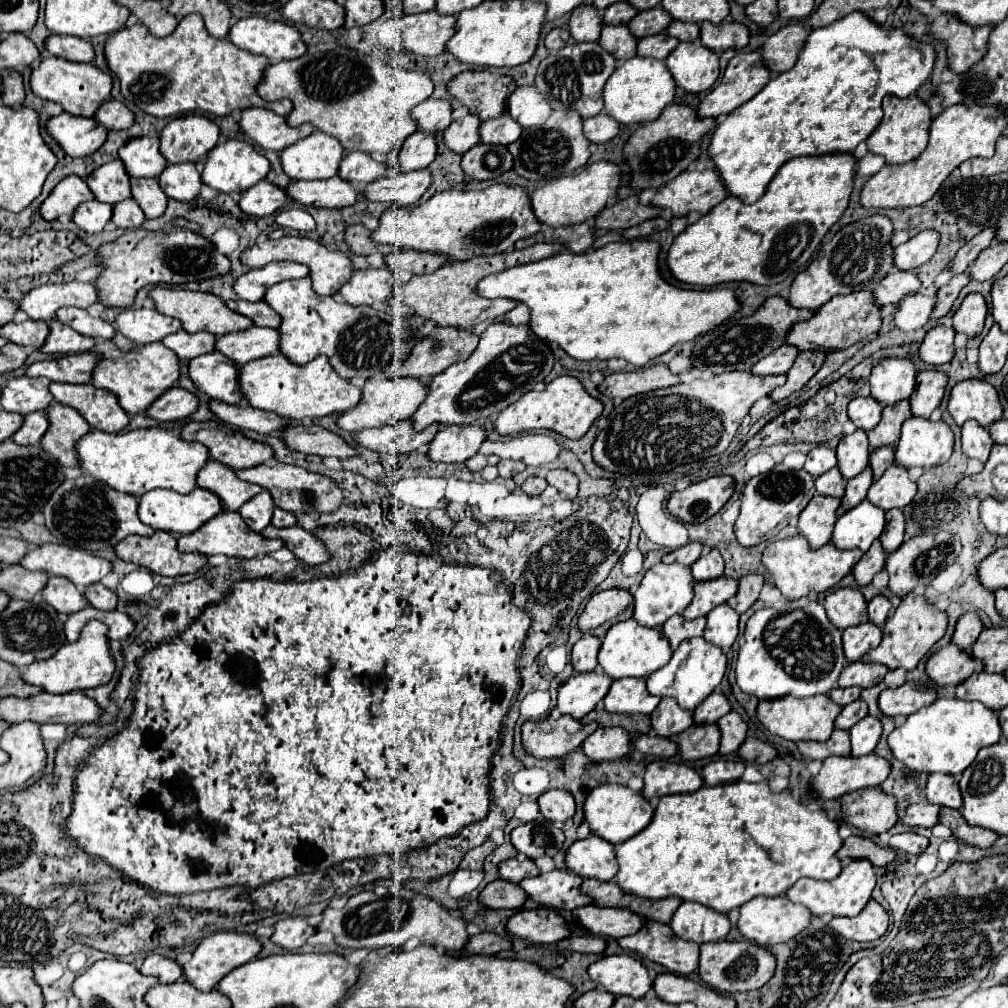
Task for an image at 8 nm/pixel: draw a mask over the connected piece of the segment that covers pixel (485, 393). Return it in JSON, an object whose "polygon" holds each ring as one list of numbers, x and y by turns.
{"polygon":[[493,322,487,326,487,330,483,332,479,346,475,348,475,352,463,360,463,362,455,362,453,366,449,366,447,370,443,370,441,374,435,374,429,382,427,382,427,398,425,402,421,402,421,406,415,410,415,414,411,416,413,428,415,430,423,430,431,424,483,424,483,420,499,414,501,410,505,410,505,406,517,402,525,392,533,390,533,386,541,380,545,380,545,376,551,372,553,368,553,354,549,350,549,346,545,342,541,342,539,338,531,336,527,324,525,326,511,326,505,322]]}

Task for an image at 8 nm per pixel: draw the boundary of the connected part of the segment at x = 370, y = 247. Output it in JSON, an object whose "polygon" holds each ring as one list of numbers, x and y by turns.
{"polygon":[[347,226,345,230,345,244,349,246,349,250,353,254,359,254,359,256,367,256,371,252,377,252,379,246,375,242,369,242,369,234,371,230,367,230,365,226]]}

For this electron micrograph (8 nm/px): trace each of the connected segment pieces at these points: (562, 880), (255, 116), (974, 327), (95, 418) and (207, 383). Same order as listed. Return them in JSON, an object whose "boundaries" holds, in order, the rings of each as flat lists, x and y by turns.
{"boundaries":[[[551,870,519,882,527,896,555,910,575,910,593,904,593,898,581,892,583,878,571,870]],[[247,108,243,110,239,126,245,130,245,134,261,148,265,150,285,150,293,142,309,136,315,128,311,124,303,124,299,128,293,128,287,124,285,116,279,116,265,108]],[[973,292,973,294,965,296,959,310,955,312,953,326,955,326,957,332,965,332,969,338,973,338,983,330,985,316,987,316,985,298,981,294]],[[55,382,55,384,49,384,49,392,57,402,75,408,89,422,91,428,97,428,103,432,121,432,129,424,129,416,119,406,117,398,107,390,97,390,93,384,57,384]],[[211,352,205,356,197,356,189,360,187,368,191,382,199,392,227,404,241,402,241,394,237,394,239,366,233,366,233,362,227,362,227,358,221,358,221,354]]]}

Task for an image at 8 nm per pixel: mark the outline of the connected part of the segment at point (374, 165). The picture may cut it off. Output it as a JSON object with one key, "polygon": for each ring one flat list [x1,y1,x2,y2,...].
{"polygon":[[351,152,343,158,339,176,349,178,355,184,369,184,387,174,387,164,373,160,367,152]]}

